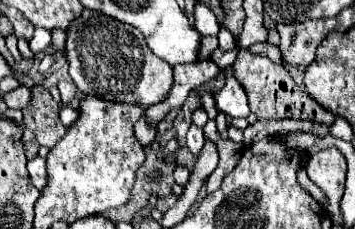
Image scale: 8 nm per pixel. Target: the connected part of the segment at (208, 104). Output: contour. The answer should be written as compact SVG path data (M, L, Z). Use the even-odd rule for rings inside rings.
M201 92L201 101L203 103L203 108L206 110L209 119L215 120L218 115L218 109L215 109L215 101L210 93Z

